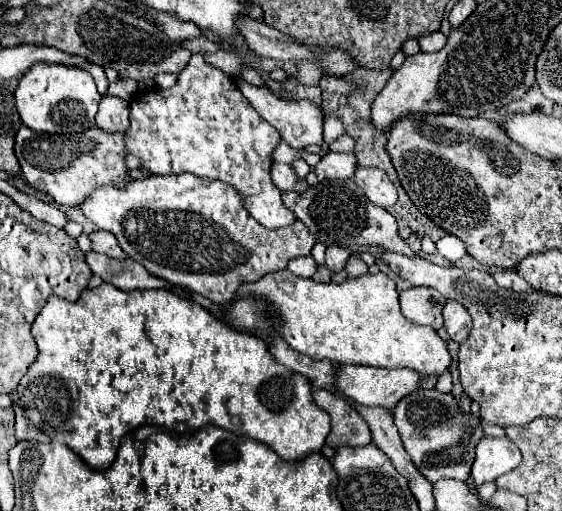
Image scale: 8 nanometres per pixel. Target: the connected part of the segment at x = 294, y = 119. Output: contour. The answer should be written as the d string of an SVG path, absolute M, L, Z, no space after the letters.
M234 78L238 82L238 88L240 92L246 96L246 100L252 104L252 108L256 108L256 112L266 120L270 122L282 136L282 140L294 148L294 150L302 150L310 144L322 144L322 124L324 124L324 114L322 114L322 108L314 106L312 102L308 100L282 100L278 96L274 96L266 86L258 88L258 86L252 86L248 82L244 82L242 78Z

